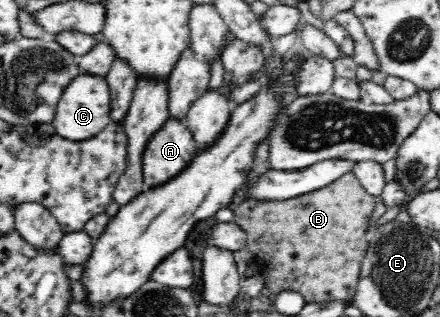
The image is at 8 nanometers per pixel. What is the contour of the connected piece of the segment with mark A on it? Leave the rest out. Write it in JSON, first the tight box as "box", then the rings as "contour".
{"box":[142,120,198,188],"contour":[[[167,120],[142,156],[145,188],[156,188],[176,178],[198,152],[189,128],[179,120]]]}

